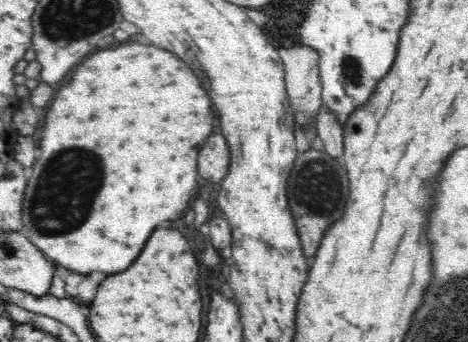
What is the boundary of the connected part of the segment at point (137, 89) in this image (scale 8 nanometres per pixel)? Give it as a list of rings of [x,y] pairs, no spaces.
[[[127,43],[117,47],[115,51],[99,51],[85,59],[73,73],[73,77],[57,91],[55,99],[52,99],[51,107],[45,115],[43,127],[43,139],[38,148],[38,157],[31,168],[31,174],[25,189],[23,199],[23,225],[32,233],[34,244],[47,256],[51,262],[56,261],[66,269],[73,270],[74,276],[84,277],[93,271],[103,273],[119,273],[129,267],[133,259],[137,259],[137,253],[141,253],[141,247],[145,247],[151,233],[161,227],[165,221],[179,219],[185,209],[189,207],[191,197],[197,189],[197,157],[205,141],[215,133],[215,115],[211,111],[211,97],[205,91],[201,79],[193,69],[181,61],[175,53],[153,47],[153,45],[139,45],[139,43]]]

